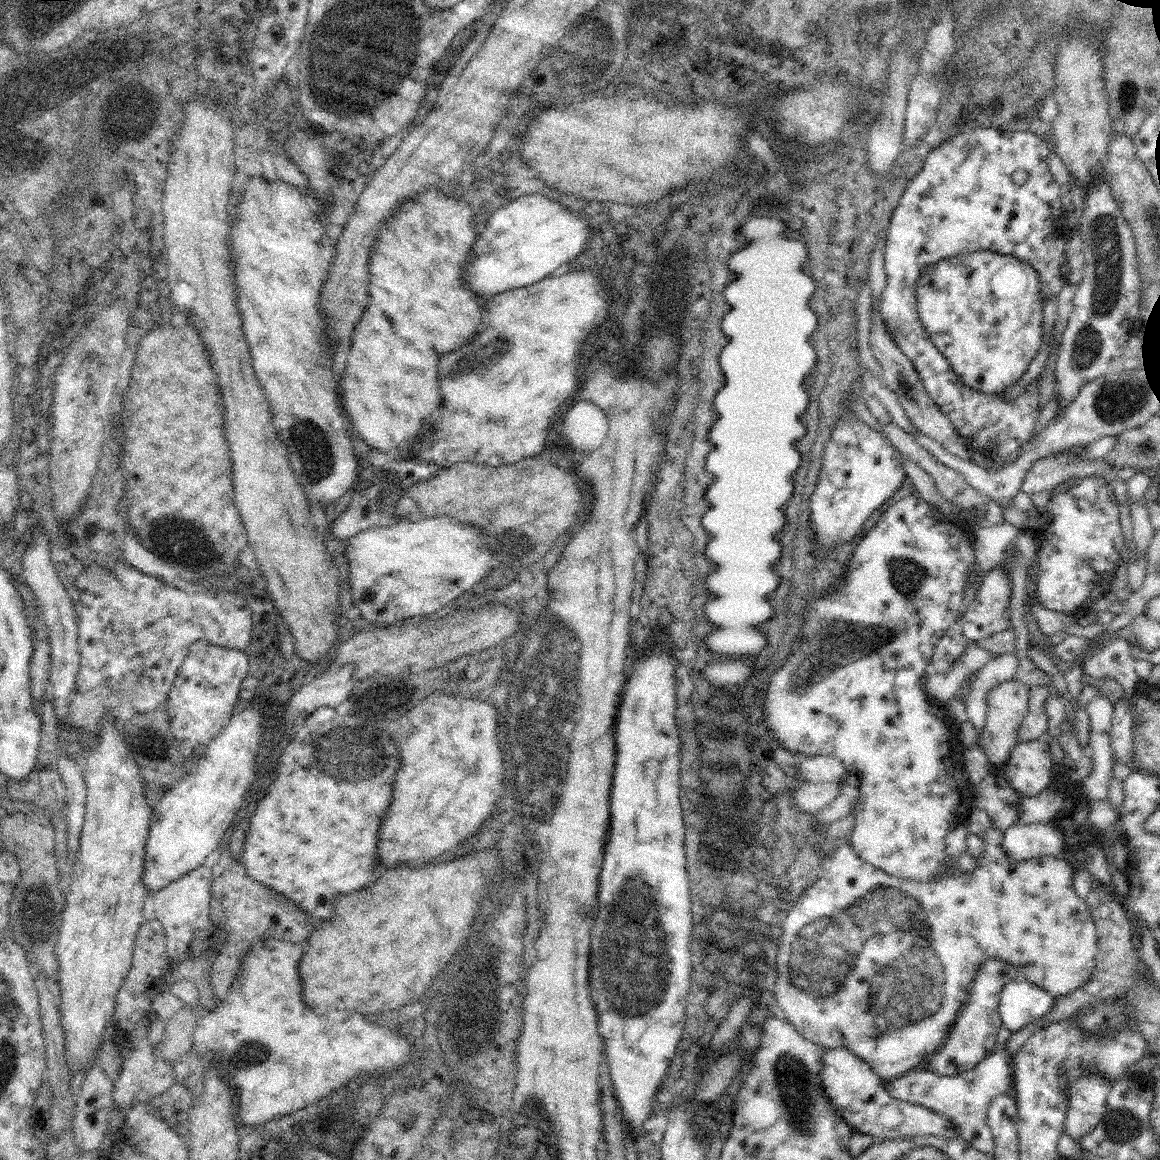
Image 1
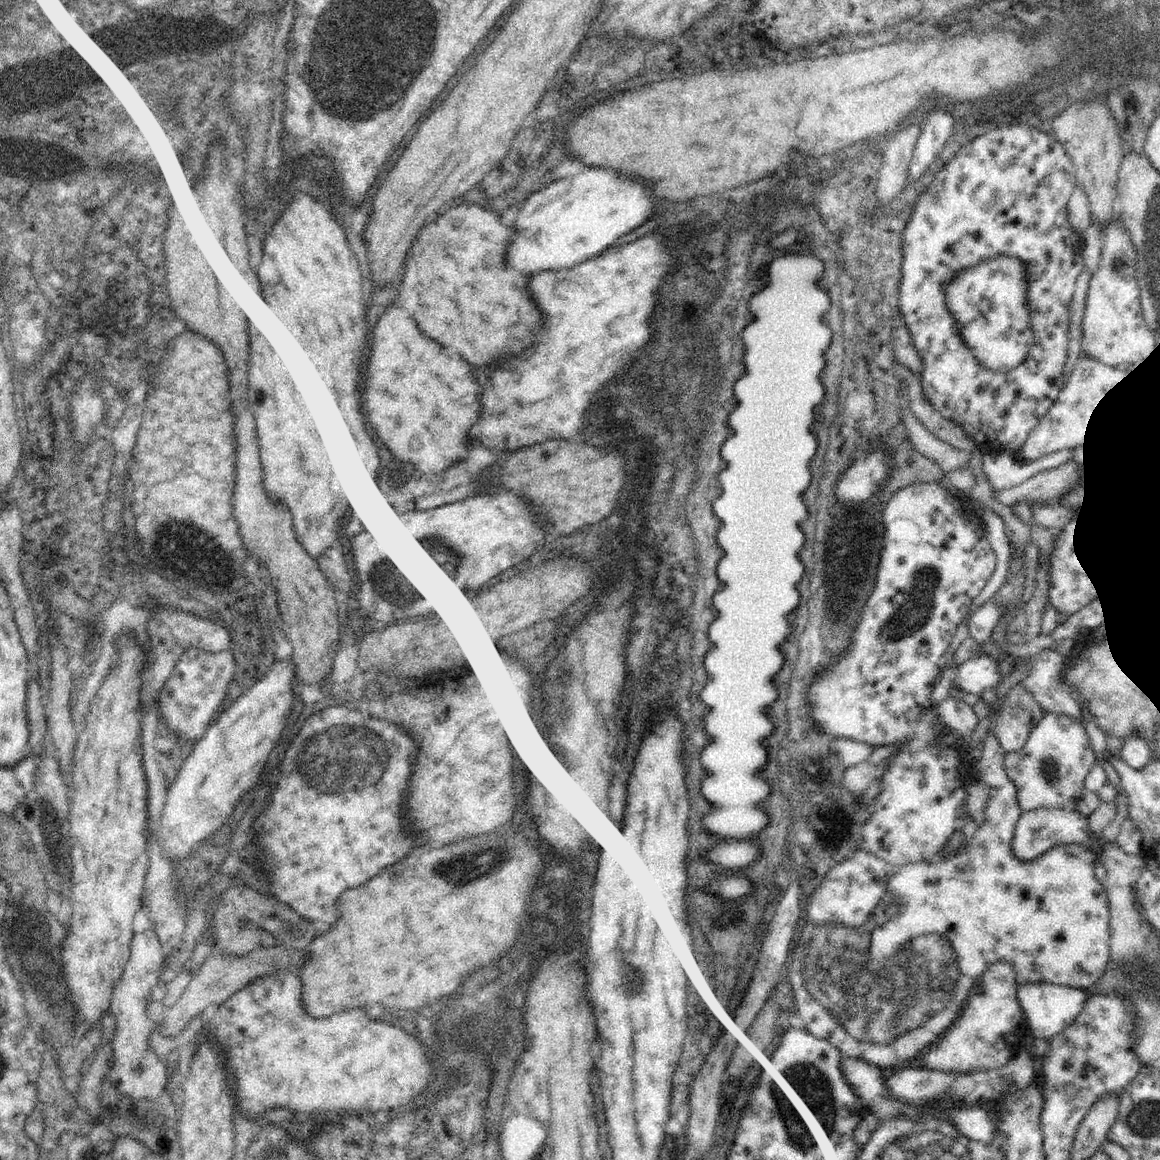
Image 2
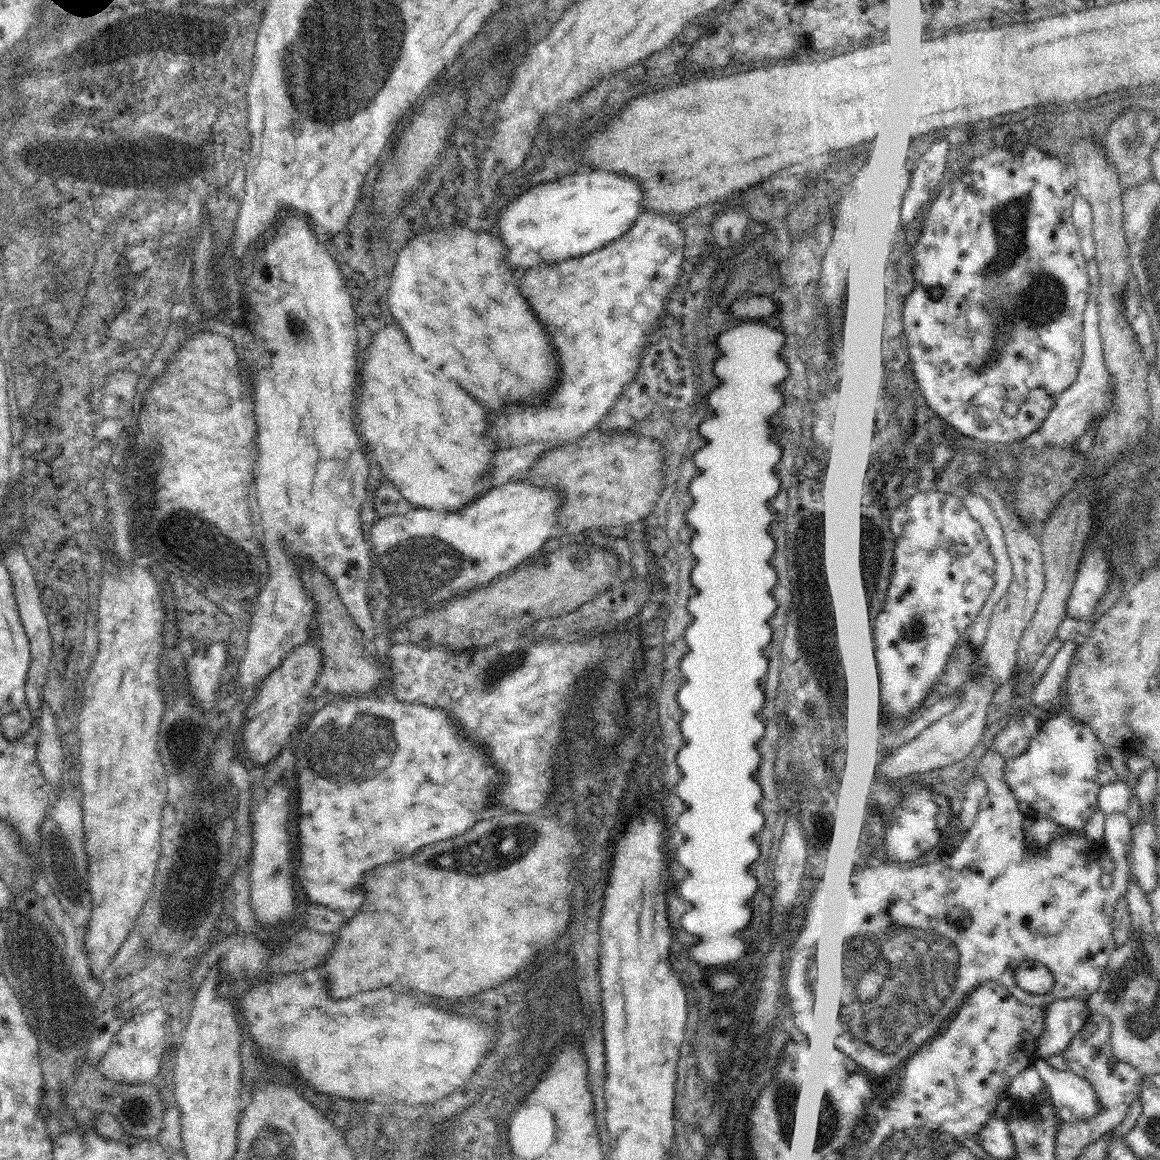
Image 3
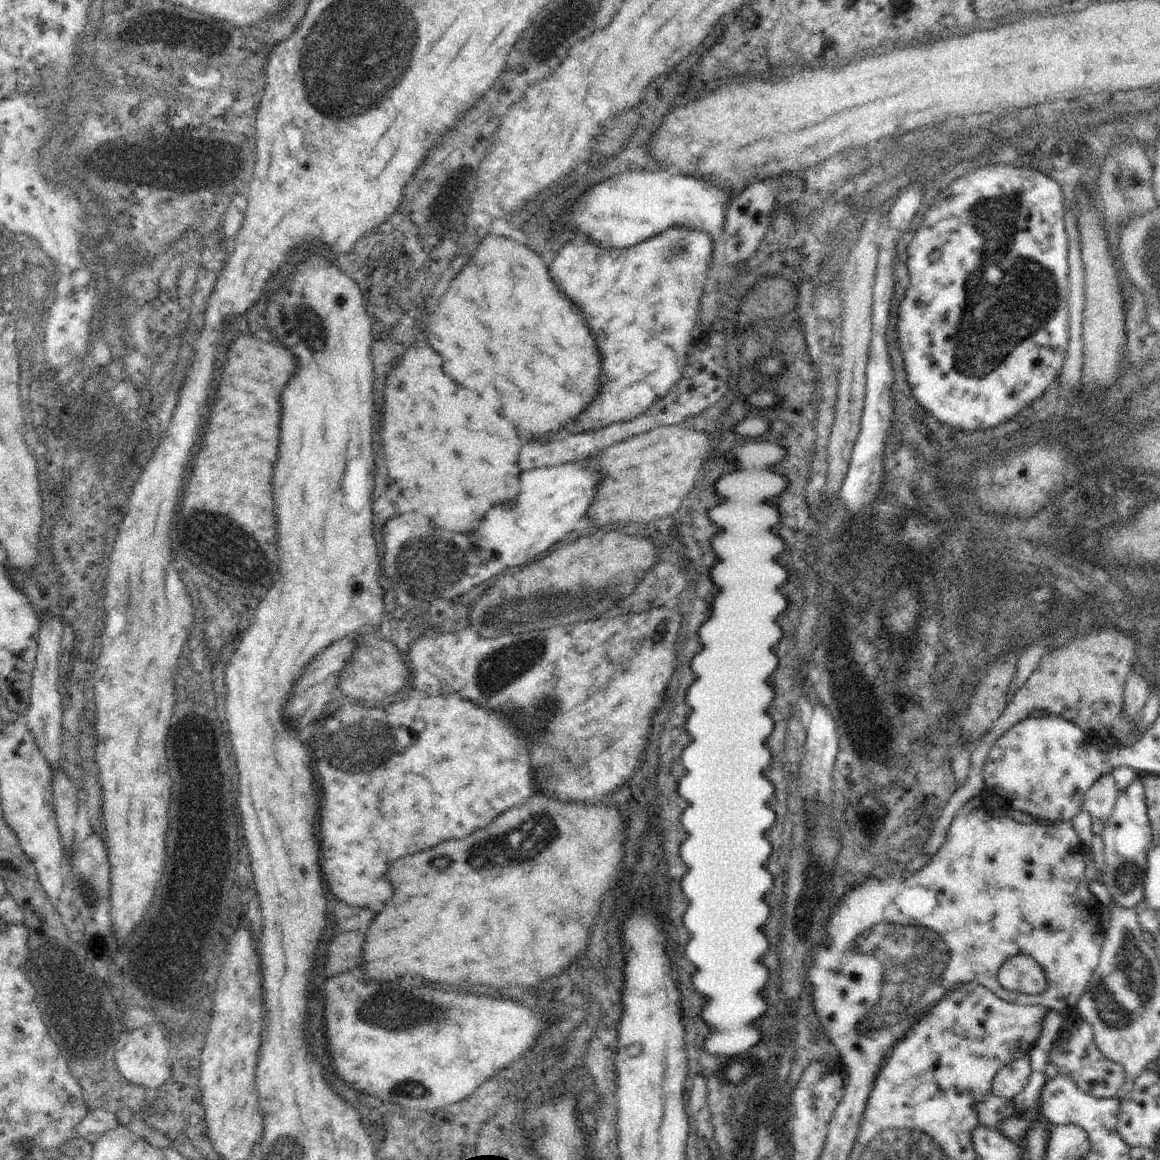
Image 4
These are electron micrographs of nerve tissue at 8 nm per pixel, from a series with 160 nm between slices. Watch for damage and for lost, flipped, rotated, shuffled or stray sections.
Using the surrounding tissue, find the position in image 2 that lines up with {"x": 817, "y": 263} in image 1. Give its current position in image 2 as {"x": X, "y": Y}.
{"x": 834, "y": 252}

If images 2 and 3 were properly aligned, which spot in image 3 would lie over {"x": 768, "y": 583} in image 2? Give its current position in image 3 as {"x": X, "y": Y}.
{"x": 741, "y": 592}

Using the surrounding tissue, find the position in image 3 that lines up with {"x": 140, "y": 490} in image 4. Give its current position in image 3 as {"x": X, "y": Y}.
{"x": 124, "y": 489}

